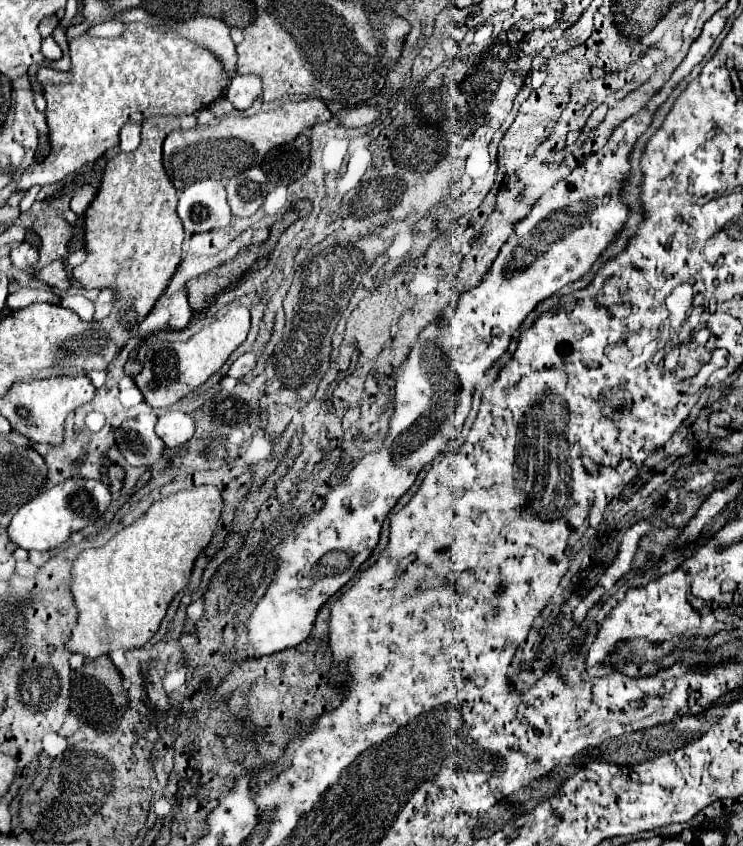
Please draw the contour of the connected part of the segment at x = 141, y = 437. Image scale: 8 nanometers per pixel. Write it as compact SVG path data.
M141 414L135 420L127 420L119 426L115 438L117 448L131 466L153 466L165 450L165 442L155 434L157 416Z

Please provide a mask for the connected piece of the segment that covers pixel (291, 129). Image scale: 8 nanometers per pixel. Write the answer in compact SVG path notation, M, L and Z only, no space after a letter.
M319 98L303 102L285 102L281 108L271 112L259 112L249 118L227 116L215 126L197 126L193 130L175 130L165 138L163 144L163 166L177 190L185 190L201 178L229 180L249 168L261 168L263 158L275 146L295 140L305 128L317 122L331 120L333 114L327 104Z

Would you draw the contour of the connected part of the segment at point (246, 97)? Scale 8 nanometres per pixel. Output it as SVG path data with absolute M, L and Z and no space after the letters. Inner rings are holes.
M237 74L231 80L231 86L227 90L227 100L237 110L247 110L255 102L257 96L261 96L261 78L253 74L247 74L247 76Z

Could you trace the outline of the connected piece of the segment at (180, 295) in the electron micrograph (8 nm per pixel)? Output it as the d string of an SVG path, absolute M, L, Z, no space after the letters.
M181 290L171 296L169 304L169 328L183 330L191 320L191 308L187 304L187 292Z

